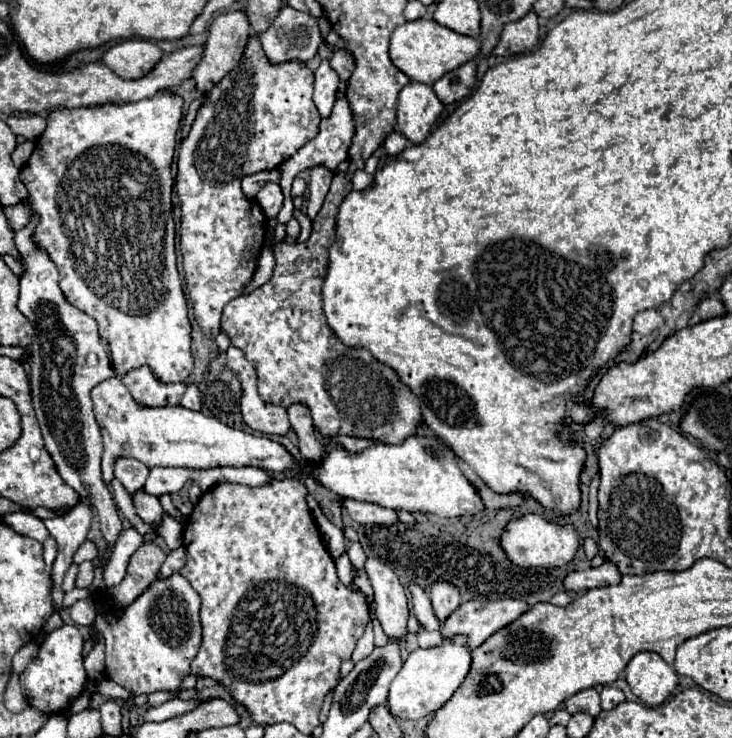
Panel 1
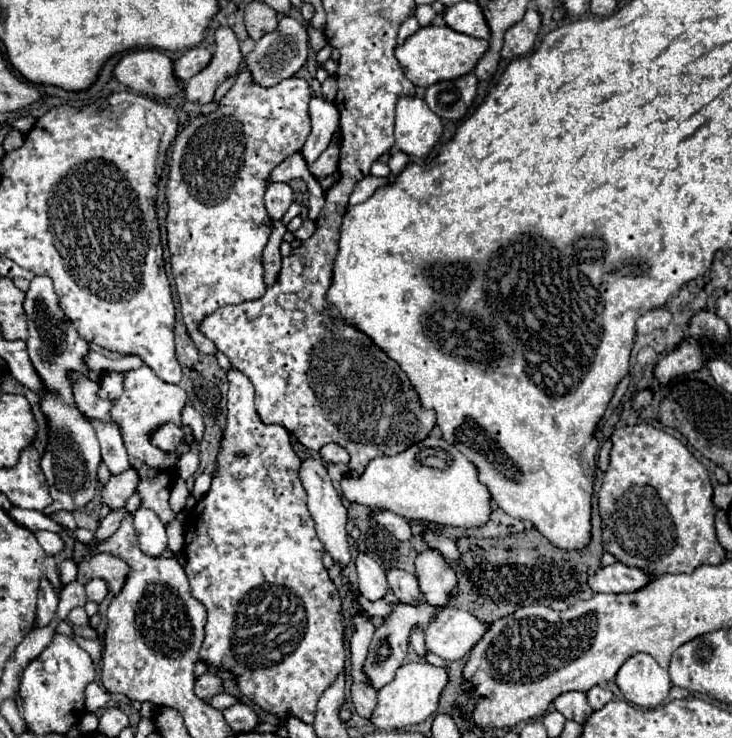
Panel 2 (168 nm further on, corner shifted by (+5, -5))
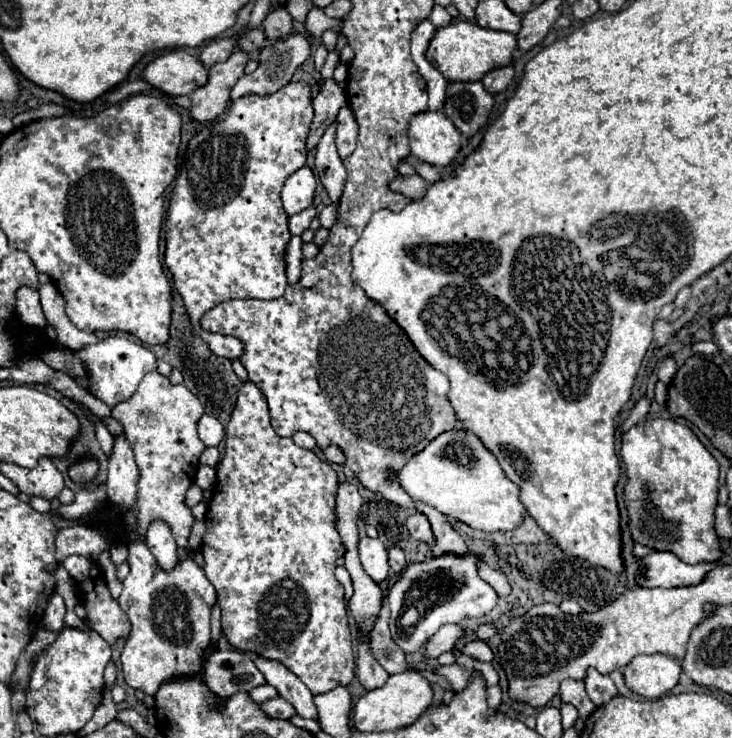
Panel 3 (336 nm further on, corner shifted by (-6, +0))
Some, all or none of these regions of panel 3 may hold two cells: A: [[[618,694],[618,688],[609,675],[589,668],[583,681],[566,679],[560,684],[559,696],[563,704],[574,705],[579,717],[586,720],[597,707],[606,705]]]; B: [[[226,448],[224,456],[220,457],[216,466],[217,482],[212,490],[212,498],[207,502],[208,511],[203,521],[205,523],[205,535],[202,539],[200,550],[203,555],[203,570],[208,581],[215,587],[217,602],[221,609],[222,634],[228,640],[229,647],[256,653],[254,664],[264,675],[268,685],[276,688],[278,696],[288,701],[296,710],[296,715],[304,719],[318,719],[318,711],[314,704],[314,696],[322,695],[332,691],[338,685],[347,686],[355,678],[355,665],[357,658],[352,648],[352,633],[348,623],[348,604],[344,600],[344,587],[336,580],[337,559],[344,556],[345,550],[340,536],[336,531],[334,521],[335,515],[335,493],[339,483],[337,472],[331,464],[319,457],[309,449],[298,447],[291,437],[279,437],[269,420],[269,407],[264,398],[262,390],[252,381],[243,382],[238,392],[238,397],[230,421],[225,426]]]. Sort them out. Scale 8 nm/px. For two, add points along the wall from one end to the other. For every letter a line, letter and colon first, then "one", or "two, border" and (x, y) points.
A: two, border (583, 681), (587, 696), (597, 706)
B: two, border (256, 656), (259, 655), (266, 659), (277, 660), (283, 664), (300, 679), (313, 696)

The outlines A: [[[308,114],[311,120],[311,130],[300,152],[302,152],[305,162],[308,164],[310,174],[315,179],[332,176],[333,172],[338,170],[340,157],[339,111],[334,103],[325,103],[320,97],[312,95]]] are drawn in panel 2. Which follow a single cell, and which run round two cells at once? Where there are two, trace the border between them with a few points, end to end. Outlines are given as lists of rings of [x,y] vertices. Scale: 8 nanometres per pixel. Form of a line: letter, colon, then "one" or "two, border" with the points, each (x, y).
A: two, border (338, 132), (336, 131), (332, 135), (324, 150), (308, 165)

